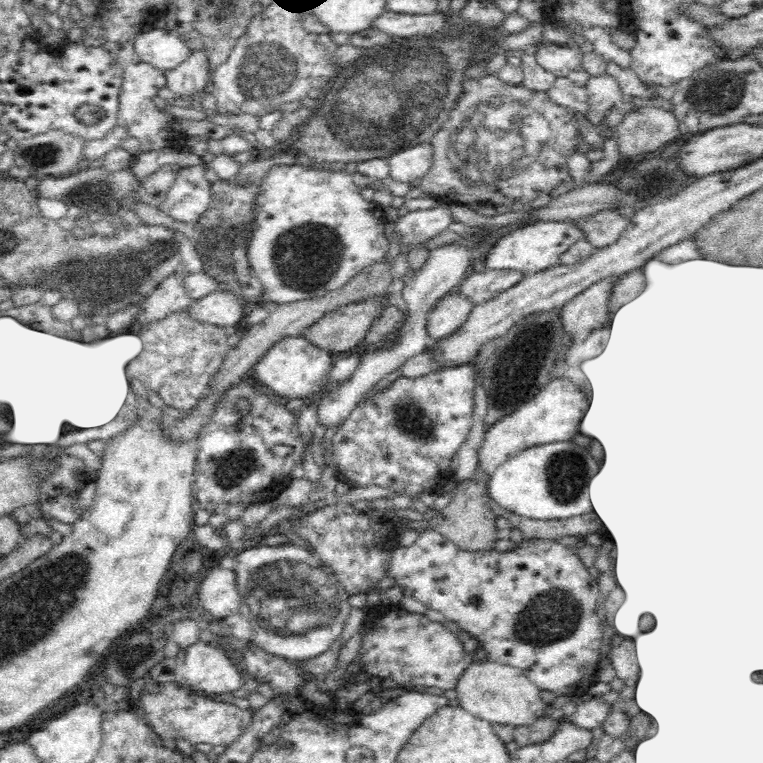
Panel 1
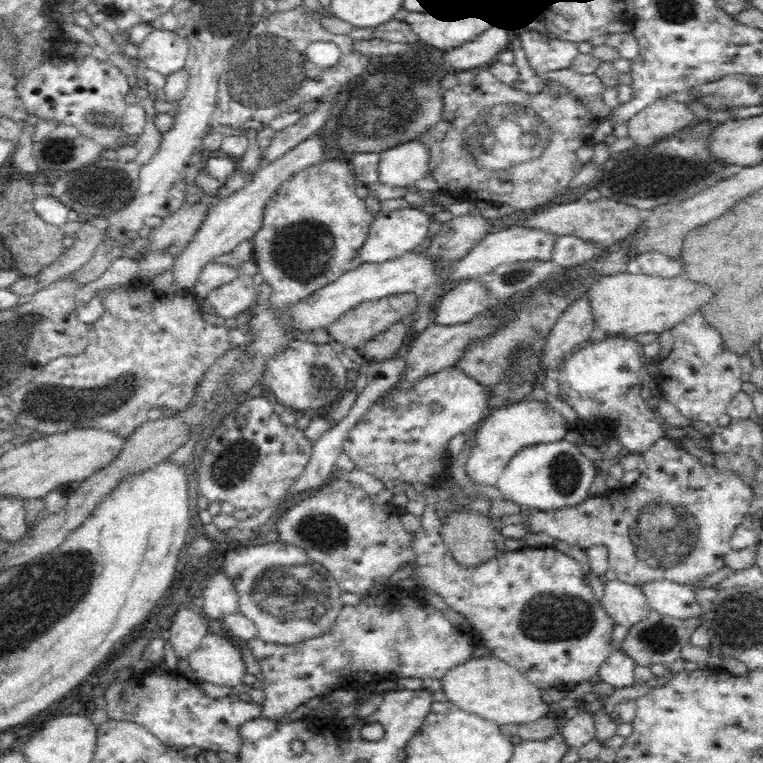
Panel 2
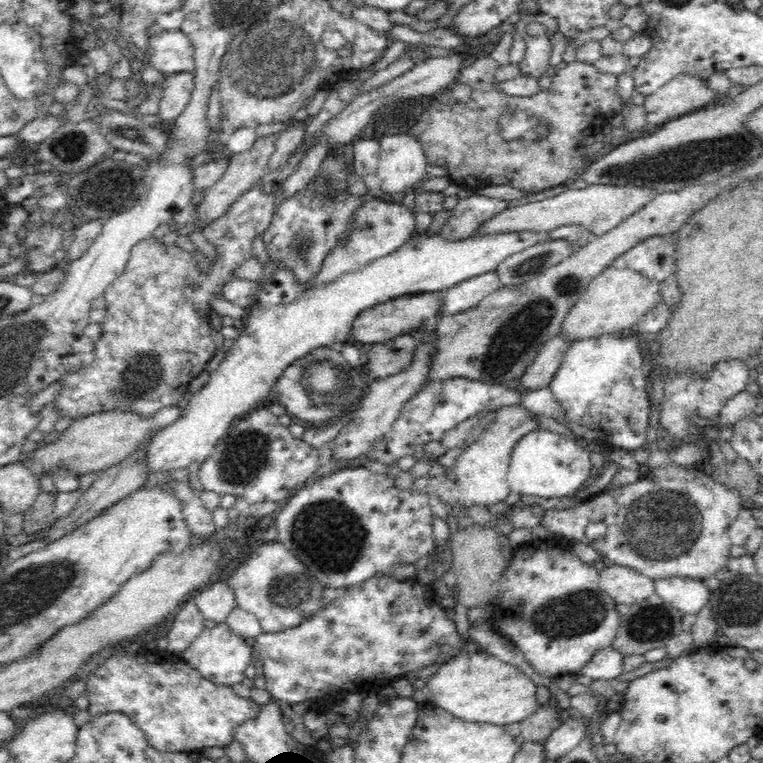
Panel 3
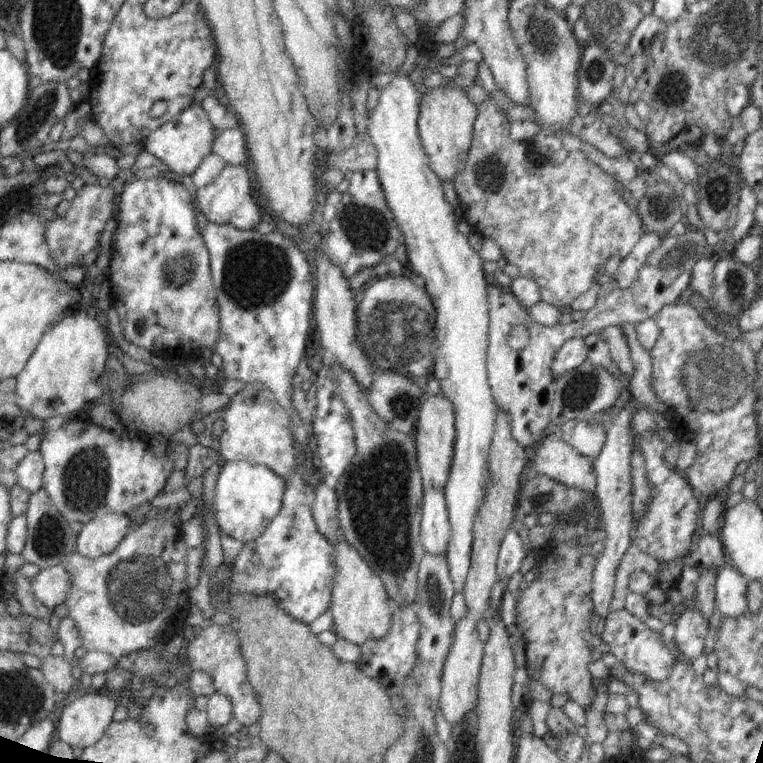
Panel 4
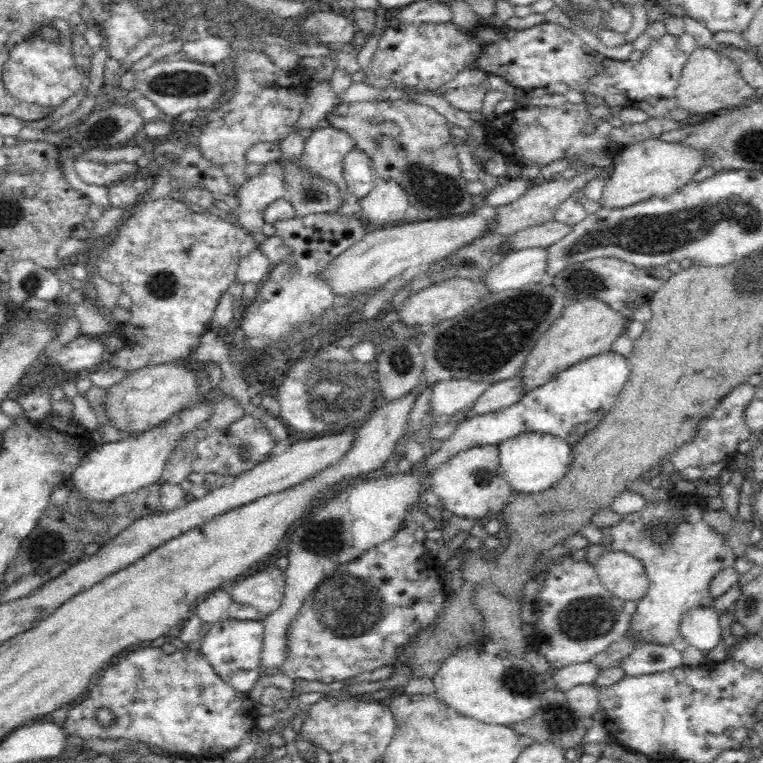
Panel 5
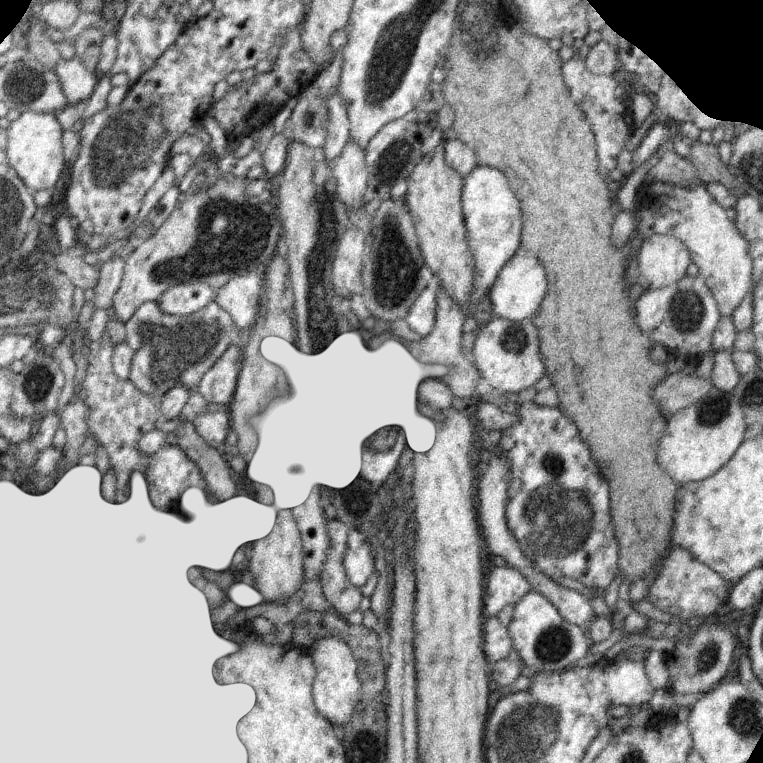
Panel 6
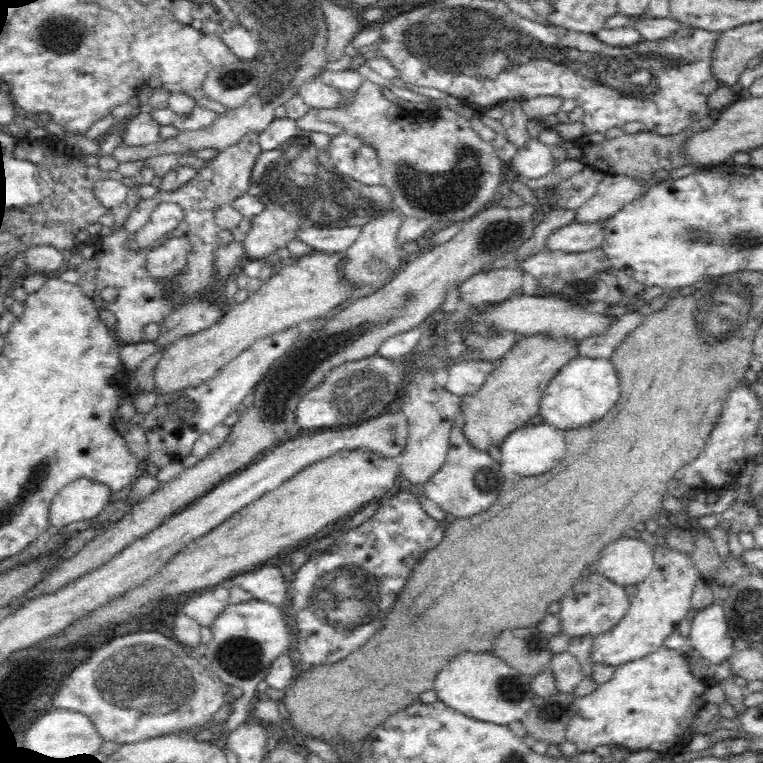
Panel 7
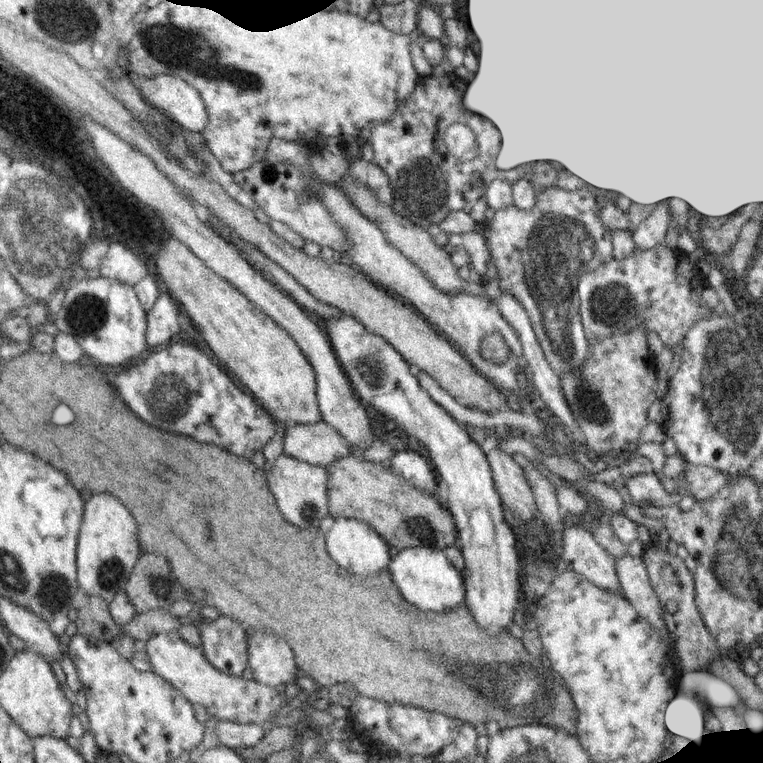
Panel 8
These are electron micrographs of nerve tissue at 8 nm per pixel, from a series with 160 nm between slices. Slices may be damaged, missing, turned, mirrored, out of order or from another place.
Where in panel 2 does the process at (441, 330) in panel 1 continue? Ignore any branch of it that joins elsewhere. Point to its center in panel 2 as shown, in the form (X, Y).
(465, 300)

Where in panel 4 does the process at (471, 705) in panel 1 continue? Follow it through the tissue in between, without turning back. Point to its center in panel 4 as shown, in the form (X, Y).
(53, 381)

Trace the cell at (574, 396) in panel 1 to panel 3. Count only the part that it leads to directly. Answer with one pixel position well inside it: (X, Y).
(479, 477)

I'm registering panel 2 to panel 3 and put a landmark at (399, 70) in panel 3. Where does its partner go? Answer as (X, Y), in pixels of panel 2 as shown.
(390, 79)

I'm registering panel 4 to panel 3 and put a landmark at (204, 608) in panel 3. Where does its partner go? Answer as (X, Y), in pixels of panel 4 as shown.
(230, 135)

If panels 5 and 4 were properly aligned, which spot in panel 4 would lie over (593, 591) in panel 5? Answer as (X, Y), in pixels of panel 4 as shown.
(110, 504)

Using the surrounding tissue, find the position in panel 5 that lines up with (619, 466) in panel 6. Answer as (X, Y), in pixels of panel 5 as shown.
(423, 630)

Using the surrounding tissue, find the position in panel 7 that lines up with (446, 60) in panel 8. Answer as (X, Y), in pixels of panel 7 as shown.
(85, 241)

